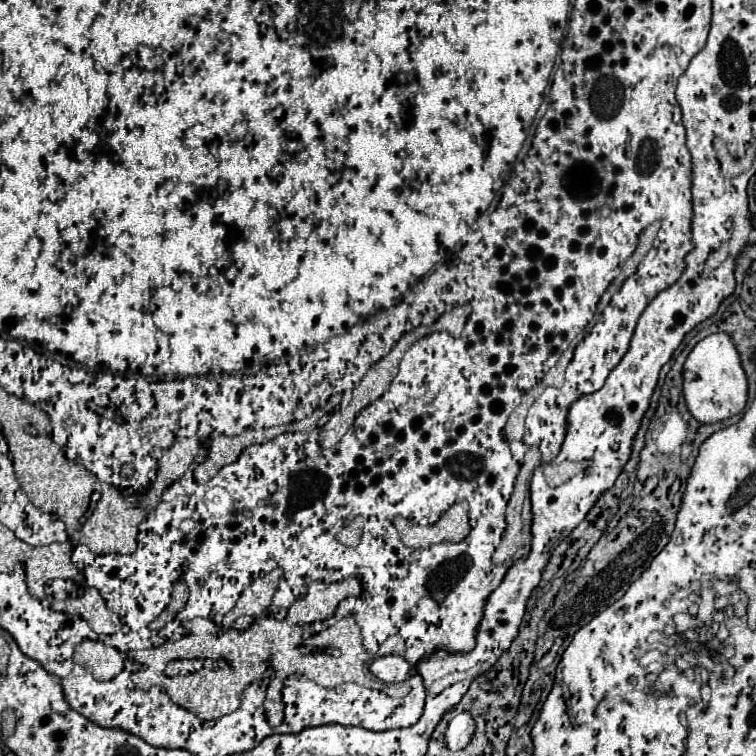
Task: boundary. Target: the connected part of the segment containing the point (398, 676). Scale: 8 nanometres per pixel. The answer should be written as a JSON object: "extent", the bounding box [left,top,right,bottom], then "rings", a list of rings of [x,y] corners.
{"extent":[370,656,410,682],"rings":[[[382,656],[370,666],[372,674],[384,682],[396,682],[410,678],[410,664],[404,656]]]}

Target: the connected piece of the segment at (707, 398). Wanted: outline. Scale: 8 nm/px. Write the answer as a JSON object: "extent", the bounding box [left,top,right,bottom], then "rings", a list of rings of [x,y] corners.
{"extent":[682,332,748,424],"rings":[[[718,332],[702,338],[684,362],[682,394],[688,412],[702,424],[726,420],[744,410],[748,400],[748,382],[740,366],[740,356],[728,334]]]}

